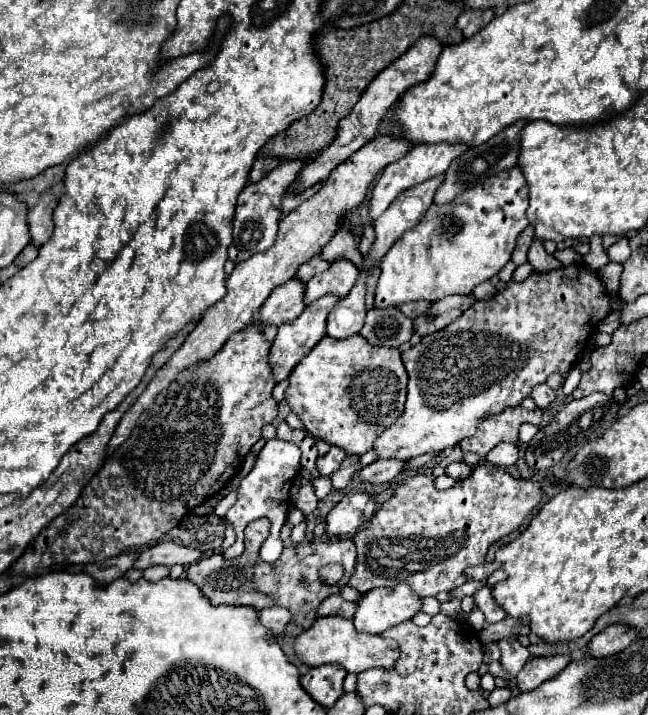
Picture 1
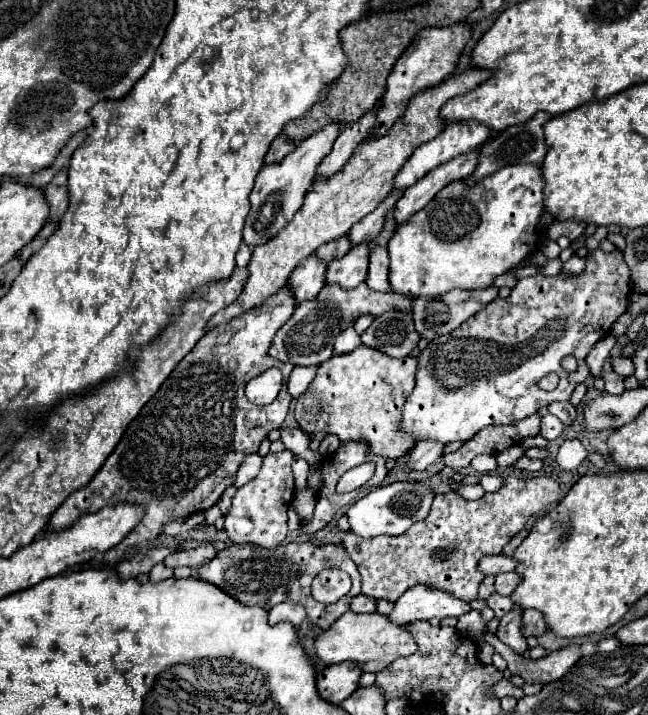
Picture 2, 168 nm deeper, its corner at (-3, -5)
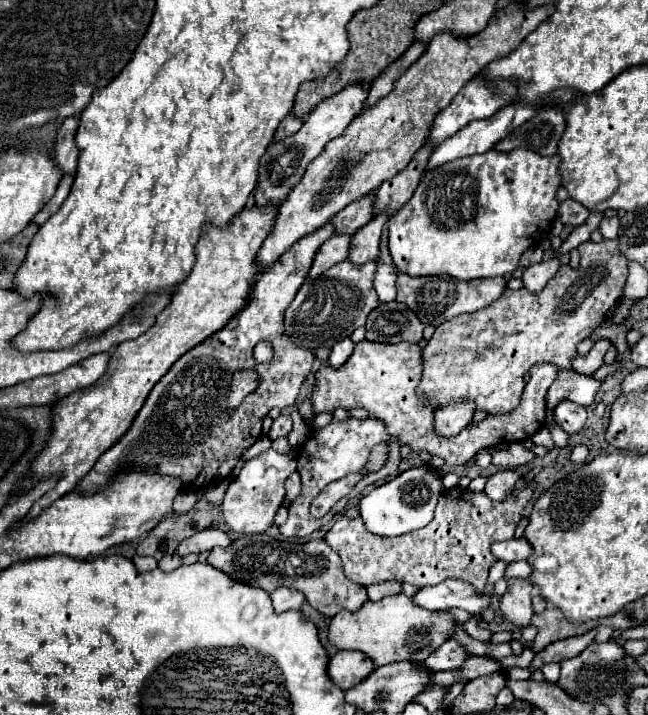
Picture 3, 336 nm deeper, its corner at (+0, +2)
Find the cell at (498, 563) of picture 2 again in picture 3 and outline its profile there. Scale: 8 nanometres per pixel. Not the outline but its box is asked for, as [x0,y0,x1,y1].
[492,539,532,563]

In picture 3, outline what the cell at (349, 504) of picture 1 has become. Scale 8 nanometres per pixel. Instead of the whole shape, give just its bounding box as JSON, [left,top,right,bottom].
[358,465,444,537]

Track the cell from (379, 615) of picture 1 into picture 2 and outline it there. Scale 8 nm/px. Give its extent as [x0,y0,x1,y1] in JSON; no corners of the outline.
[389,584,471,624]

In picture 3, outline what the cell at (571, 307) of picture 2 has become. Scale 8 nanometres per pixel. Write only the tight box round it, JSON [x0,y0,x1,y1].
[418,239,628,415]

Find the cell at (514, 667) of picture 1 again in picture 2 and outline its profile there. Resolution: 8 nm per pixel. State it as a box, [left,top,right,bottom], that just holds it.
[497,608,529,654]

